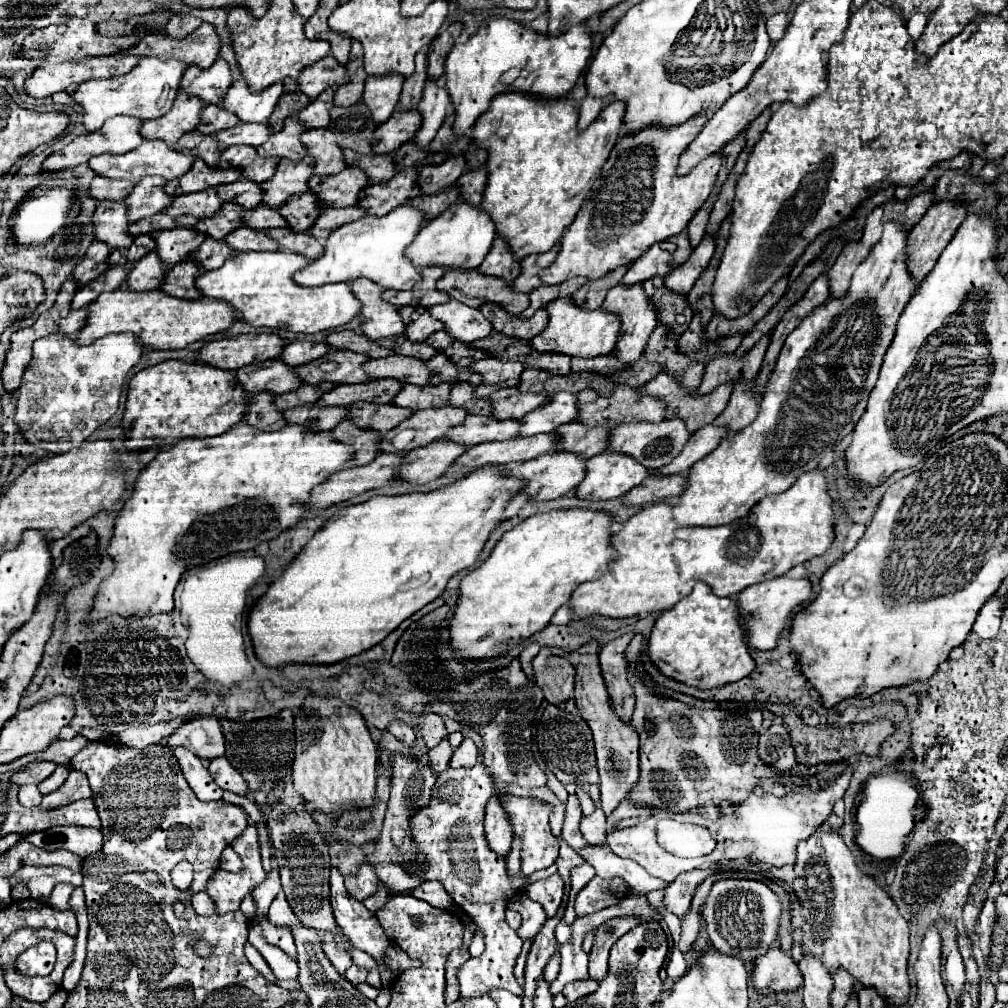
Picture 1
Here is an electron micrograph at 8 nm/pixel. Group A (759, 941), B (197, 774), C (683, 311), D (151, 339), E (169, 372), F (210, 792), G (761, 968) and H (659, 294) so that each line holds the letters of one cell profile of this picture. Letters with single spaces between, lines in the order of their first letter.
A
B F
C H
D
E
G

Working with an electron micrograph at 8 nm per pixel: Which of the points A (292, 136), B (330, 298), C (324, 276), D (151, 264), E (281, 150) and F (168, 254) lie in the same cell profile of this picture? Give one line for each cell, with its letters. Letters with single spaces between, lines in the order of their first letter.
A E
B
C
D
F

